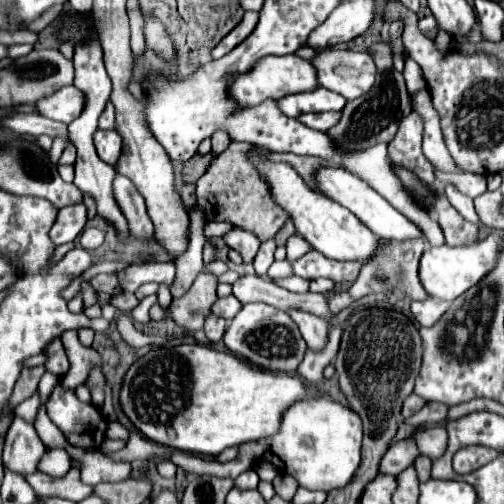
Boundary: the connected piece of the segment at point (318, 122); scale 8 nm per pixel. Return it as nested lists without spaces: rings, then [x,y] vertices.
[[[318,112],[318,114],[302,114],[298,120],[300,120],[302,124],[306,124],[306,126],[314,128],[314,130],[326,132],[326,130],[330,130],[334,124],[338,124],[340,116],[342,116],[340,112]]]

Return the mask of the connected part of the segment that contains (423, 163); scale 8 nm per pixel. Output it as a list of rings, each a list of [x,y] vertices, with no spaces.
[[[410,112],[400,122],[394,140],[388,144],[388,160],[394,166],[402,166],[414,172],[418,178],[424,180],[428,188],[434,188],[436,182],[434,166],[422,154],[422,130],[424,130],[422,116],[418,112]]]

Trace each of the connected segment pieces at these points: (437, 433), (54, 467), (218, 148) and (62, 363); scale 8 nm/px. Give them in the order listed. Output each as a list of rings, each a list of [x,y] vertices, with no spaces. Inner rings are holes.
[[[436,426],[436,428],[426,428],[426,430],[416,430],[410,434],[410,438],[414,438],[420,454],[436,460],[444,454],[446,444],[448,444],[448,434],[444,428]]]
[[[54,448],[52,452],[46,452],[40,460],[40,472],[46,472],[54,478],[62,478],[72,468],[72,458],[64,448]]]
[[[216,132],[214,136],[212,136],[212,158],[216,158],[218,154],[222,154],[226,148],[228,148],[228,144],[230,144],[230,138],[228,138],[228,134],[226,132]]]
[[[52,338],[52,340],[44,346],[42,354],[46,356],[44,368],[46,368],[48,372],[52,372],[52,374],[56,374],[56,376],[66,376],[66,372],[68,372],[68,358],[66,358],[66,352],[64,352],[64,348],[62,348],[60,338]]]

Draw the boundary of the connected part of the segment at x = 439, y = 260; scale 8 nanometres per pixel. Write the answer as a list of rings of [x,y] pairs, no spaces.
[[[488,236],[486,240],[480,240],[476,244],[470,246],[430,246],[424,250],[422,258],[420,258],[420,280],[424,290],[428,292],[428,296],[438,298],[438,300],[456,300],[460,294],[464,294],[468,288],[472,288],[474,284],[480,282],[482,276],[486,276],[486,272],[490,272],[496,264],[498,258],[498,242],[494,240],[494,236]]]

